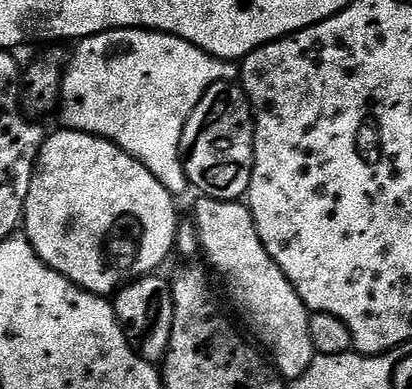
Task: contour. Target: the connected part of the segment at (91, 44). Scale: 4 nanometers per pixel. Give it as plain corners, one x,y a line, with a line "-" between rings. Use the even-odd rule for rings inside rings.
116,27
113,31
78,40
76,47
79,48
73,51
73,58
63,75
61,112
67,122
64,124
72,131
84,131
115,143
122,151
141,161
141,165
145,165
145,169
149,169
149,173
153,173
171,195
182,197
186,191
190,192
192,185
183,168
185,125
203,94
214,83
238,80
240,68
226,59
214,59
197,45
175,35
141,27

